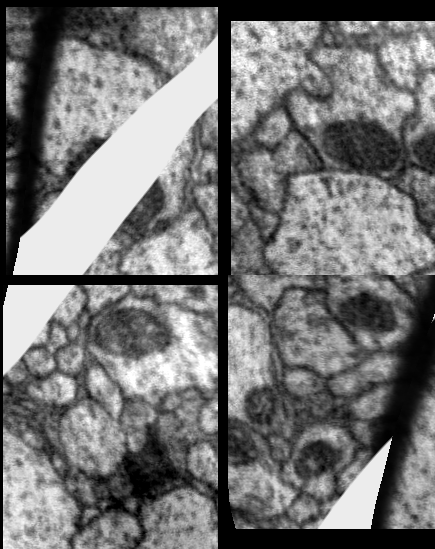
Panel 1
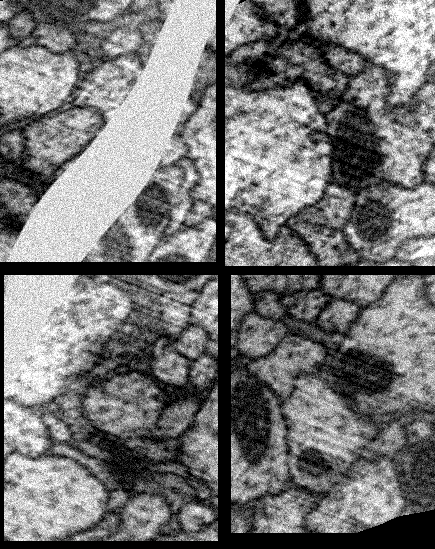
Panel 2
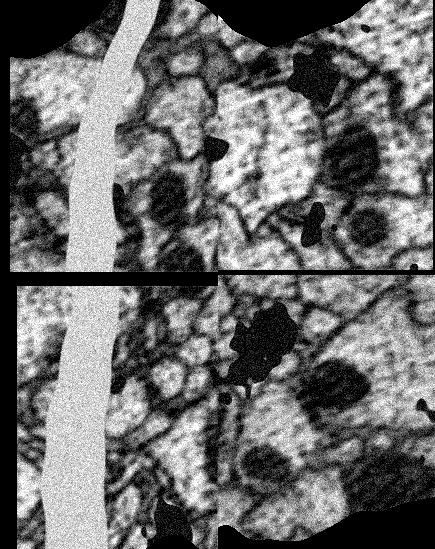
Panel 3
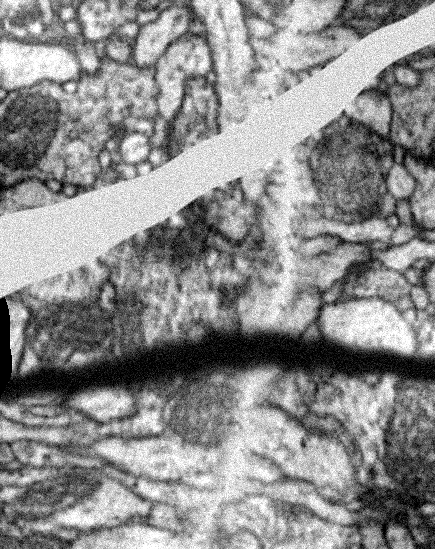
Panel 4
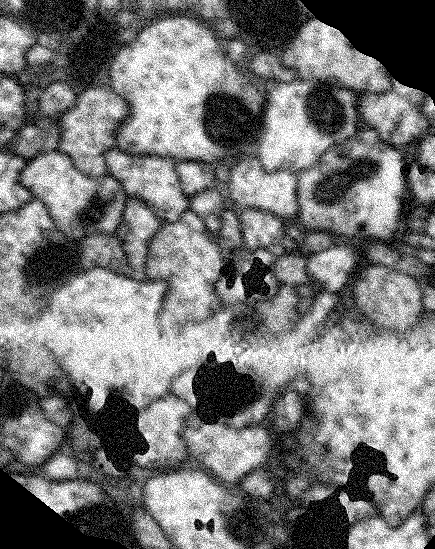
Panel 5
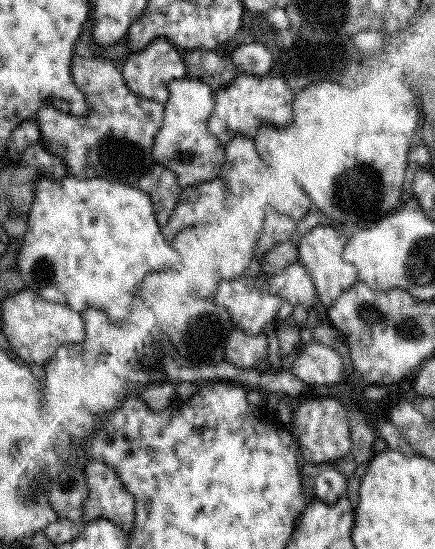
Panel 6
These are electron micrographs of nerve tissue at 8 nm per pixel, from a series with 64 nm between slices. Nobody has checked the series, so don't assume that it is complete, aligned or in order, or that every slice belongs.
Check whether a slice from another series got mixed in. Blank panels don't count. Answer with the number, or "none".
4

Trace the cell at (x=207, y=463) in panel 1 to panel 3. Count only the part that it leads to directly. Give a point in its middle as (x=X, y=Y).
(x=126, y=504)

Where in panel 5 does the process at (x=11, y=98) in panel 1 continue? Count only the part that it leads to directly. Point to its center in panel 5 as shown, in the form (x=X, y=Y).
(x=81, y=205)

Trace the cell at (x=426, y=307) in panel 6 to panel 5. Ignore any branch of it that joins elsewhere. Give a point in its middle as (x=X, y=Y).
(x=358, y=188)

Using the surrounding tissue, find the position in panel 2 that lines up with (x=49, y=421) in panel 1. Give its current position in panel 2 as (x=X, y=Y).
(x=133, y=359)

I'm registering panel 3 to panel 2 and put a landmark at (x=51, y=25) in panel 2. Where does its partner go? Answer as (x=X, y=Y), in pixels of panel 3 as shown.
(x=92, y=33)

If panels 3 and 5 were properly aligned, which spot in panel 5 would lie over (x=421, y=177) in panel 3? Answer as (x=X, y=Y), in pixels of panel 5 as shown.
(x=19, y=207)

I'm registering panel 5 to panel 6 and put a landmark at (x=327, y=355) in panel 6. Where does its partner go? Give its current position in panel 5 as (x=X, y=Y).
(x=339, y=249)

